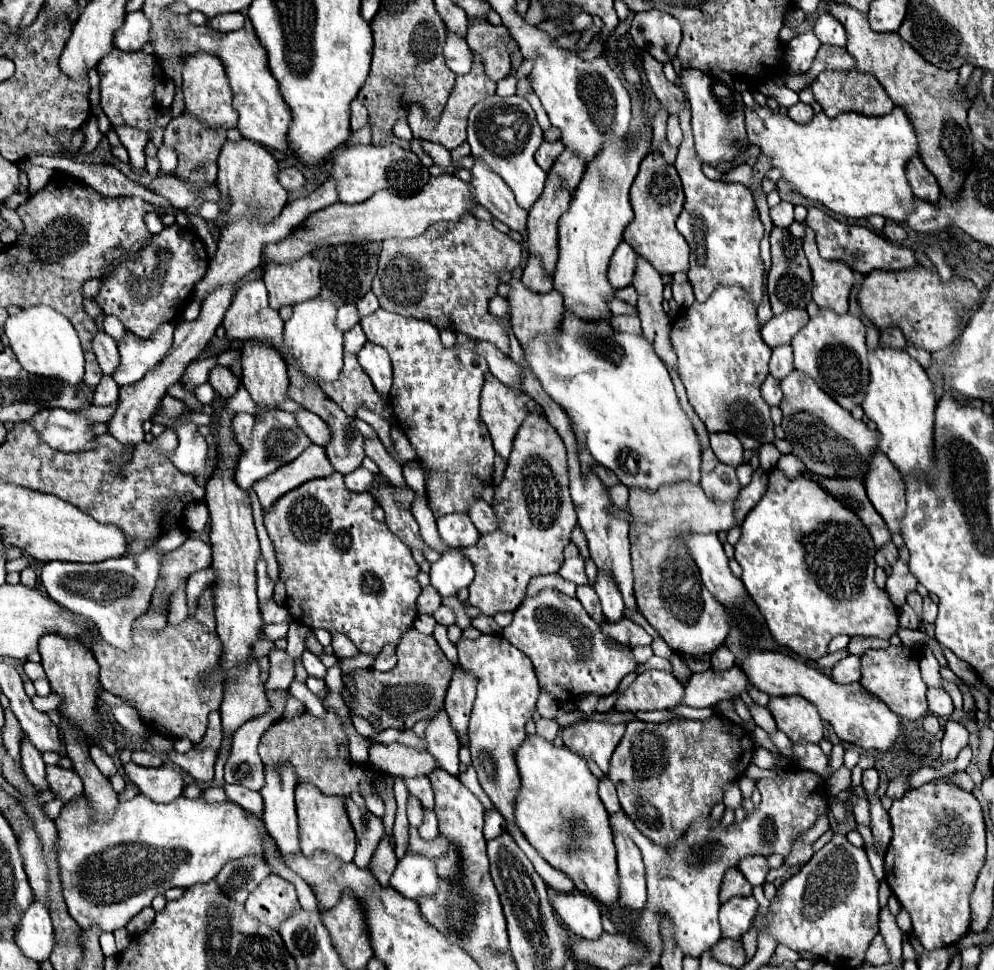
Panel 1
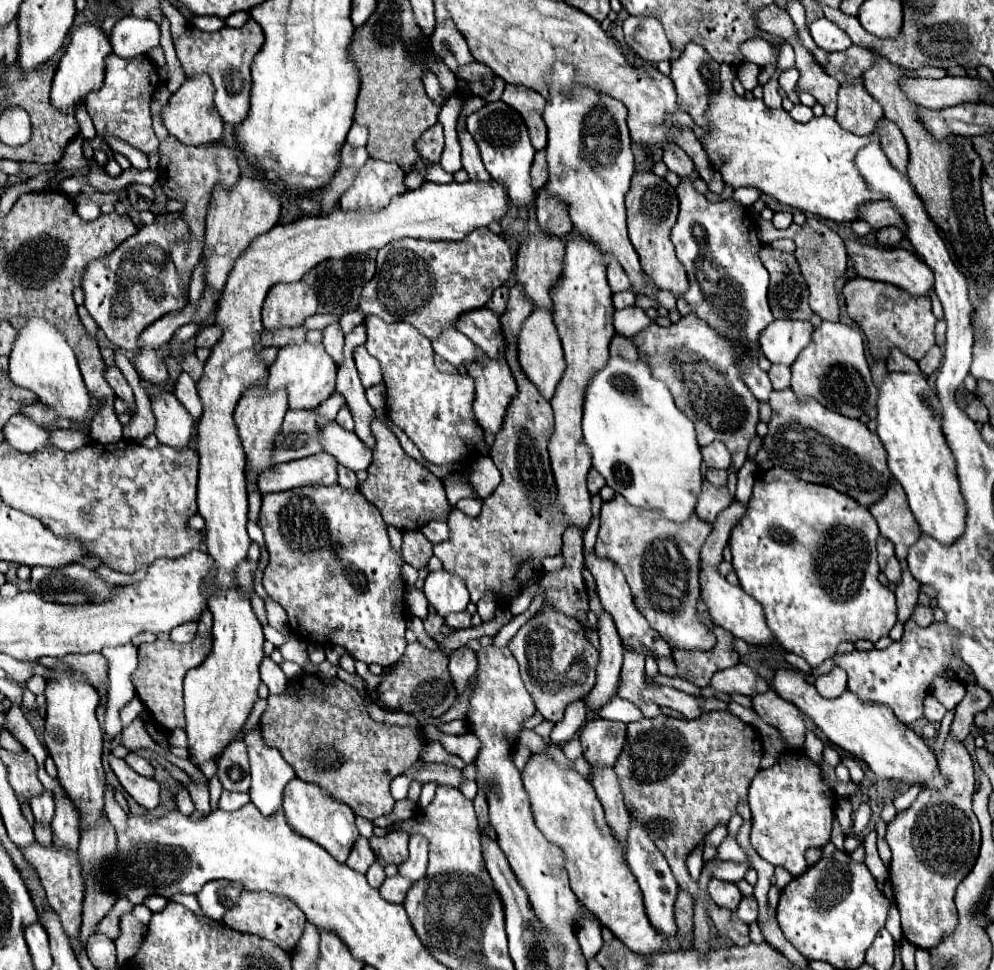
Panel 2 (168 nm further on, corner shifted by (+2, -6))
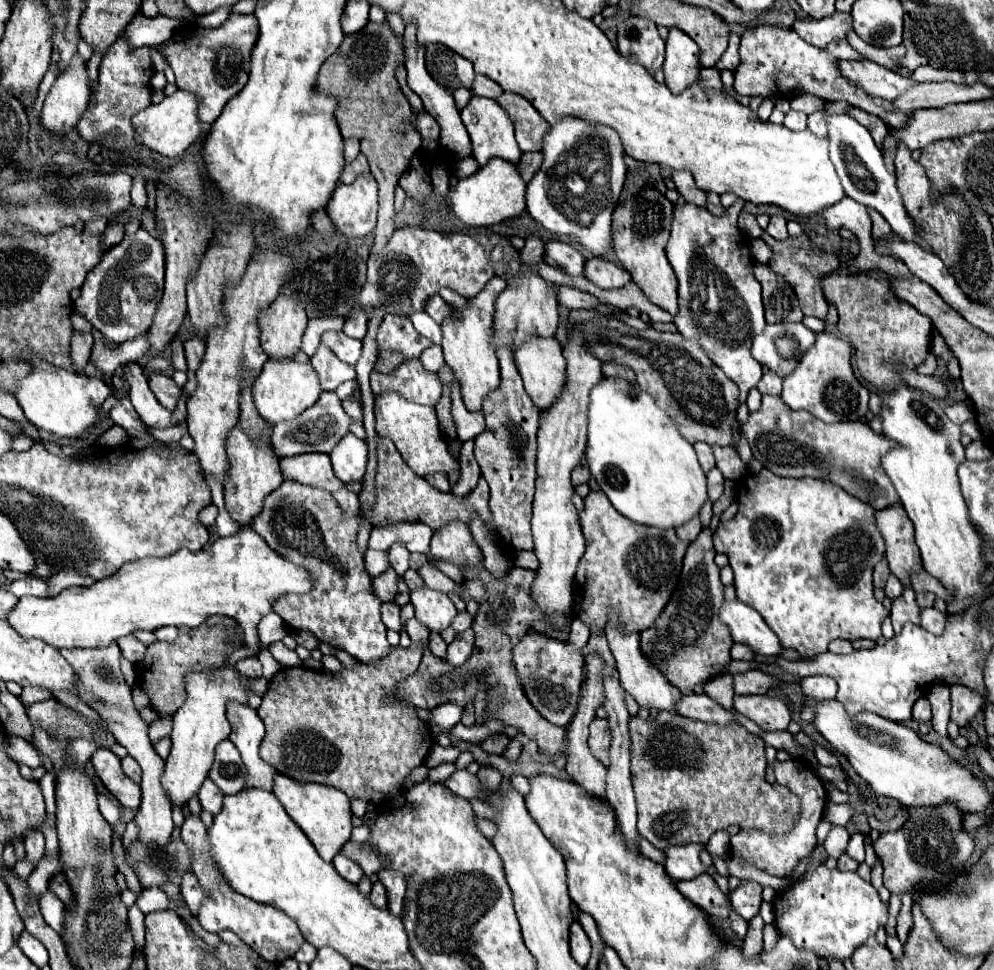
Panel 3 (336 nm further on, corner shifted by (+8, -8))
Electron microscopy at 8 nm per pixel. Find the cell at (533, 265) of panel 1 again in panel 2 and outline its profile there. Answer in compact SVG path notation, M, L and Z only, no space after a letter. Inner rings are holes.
M517 284L511 286L509 304L501 316L501 327L507 340L505 359L517 380L519 394L513 400L513 406L509 406L505 426L489 452L503 474L503 480L495 492L483 500L483 510L477 518L451 510L449 542L433 546L433 554L443 562L443 568L465 578L473 604L477 604L485 594L507 602L513 594L521 592L527 580L543 572L543 558L561 554L561 536L567 530L563 512L557 510L557 484L547 452L547 444L553 434L553 410L549 400L545 400L527 379L518 362L515 338L521 330L521 322L533 312L533 308L535 304L523 288Z

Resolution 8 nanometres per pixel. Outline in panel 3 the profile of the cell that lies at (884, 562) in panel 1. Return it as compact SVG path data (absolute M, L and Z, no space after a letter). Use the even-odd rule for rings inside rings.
M891 574L889 580L887 580L887 584L885 584L885 596L887 596L889 600L895 600L895 598L901 596L901 594L903 594L903 586L901 586L901 582Z

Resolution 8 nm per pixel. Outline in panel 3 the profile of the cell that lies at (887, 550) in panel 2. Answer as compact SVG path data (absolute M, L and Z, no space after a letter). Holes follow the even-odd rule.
M883 558L883 560L875 566L875 572L873 572L873 586L875 586L875 588L883 588L885 582L887 582L887 576L889 576L889 566L887 566L887 560Z

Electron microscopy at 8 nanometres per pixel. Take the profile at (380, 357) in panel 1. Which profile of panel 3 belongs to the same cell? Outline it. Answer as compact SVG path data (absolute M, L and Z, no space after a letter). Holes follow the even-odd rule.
M325 332L321 336L321 344L331 348L335 356L347 364L355 364L361 356L361 342L345 336L343 332Z

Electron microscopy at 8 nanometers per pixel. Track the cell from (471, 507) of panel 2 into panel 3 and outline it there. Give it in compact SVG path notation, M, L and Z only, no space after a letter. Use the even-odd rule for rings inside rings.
M473 440L463 442L459 452L459 468L461 468L459 482L453 486L451 492L455 496L467 496L477 486L477 480L481 478L479 464L475 462L475 456L473 456Z

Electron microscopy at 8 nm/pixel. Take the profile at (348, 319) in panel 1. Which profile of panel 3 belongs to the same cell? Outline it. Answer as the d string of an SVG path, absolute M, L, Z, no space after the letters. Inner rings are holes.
M323 346L317 348L315 356L311 358L311 366L319 376L321 390L335 390L339 384L355 378L355 368L341 362L329 348Z

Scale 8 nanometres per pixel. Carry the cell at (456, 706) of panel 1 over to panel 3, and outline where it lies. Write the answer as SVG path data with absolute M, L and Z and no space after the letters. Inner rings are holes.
M471 628L463 634L457 634L457 638L447 648L447 662L453 666L461 666L471 656L473 642L475 642L475 634Z

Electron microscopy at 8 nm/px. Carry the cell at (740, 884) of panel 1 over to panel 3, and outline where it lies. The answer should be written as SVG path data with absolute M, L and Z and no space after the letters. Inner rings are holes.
M699 874L691 880L677 882L677 888L685 898L689 898L693 904L703 908L707 914L711 914L715 918L729 916L729 900L717 888L715 880L709 874Z

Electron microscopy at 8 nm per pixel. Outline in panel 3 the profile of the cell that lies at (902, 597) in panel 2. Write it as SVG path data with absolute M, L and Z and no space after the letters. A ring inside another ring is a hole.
M905 588L903 596L893 600L893 608L891 608L891 620L893 620L895 634L899 634L903 624L907 624L907 622L919 624L919 612L921 612L921 608L915 602L915 592L911 588Z

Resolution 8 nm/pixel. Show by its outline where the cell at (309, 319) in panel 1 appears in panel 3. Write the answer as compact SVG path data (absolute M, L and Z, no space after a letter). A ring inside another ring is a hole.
M267 360L263 364L261 374L253 382L253 398L255 406L265 422L271 426L287 420L295 420L303 410L313 406L319 400L319 394L323 390L319 388L319 378L315 376L315 370L311 364L299 364L297 360L289 362L271 362Z

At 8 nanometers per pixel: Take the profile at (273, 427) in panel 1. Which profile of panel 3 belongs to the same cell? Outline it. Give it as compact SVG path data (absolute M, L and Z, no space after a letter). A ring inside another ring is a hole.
M323 392L319 400L307 408L299 418L291 422L281 422L273 426L271 442L273 448L277 450L279 456L295 456L295 454L305 454L305 452L331 452L339 440L349 434L351 426L351 416L343 410L341 398L335 392Z

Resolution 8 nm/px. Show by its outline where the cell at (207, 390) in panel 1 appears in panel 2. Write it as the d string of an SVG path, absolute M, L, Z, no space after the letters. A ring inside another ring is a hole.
M183 372L183 374L179 376L175 388L177 388L177 390L175 390L177 400L181 400L181 404L187 406L189 414L193 414L193 418L199 420L201 414L203 414L203 404L201 404L201 398L199 398L199 394L197 394L195 382Z

